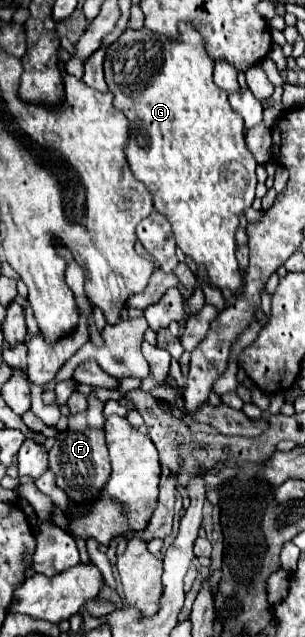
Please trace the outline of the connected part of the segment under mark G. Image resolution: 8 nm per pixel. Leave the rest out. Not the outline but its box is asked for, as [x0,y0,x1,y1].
[105,24,255,294]

